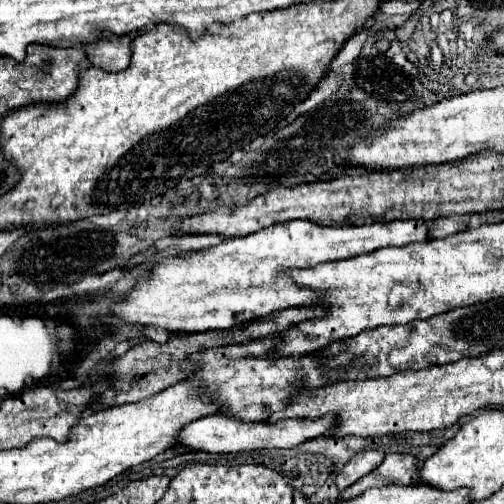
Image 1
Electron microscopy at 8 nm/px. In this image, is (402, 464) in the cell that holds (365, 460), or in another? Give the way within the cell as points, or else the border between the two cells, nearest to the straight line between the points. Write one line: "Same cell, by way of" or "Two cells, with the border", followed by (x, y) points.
Two cells, with the border (340, 492), (343, 492), (346, 487), (353, 485), (364, 475), (376, 469), (384, 460), (385, 454)

